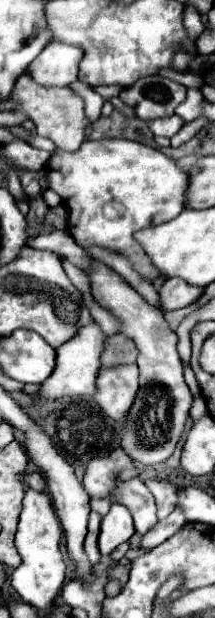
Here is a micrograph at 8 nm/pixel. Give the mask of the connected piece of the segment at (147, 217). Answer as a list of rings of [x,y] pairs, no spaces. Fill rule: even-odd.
[[[129,139],[83,141],[81,149],[73,153],[55,149],[45,167],[47,171],[43,177],[49,189],[63,197],[63,203],[69,209],[67,229],[77,245],[101,245],[119,251],[131,259],[135,271],[143,279],[159,277],[159,271],[143,257],[133,233],[149,225],[165,223],[183,211],[183,191],[187,189],[187,173],[183,169],[159,149]],[[109,203],[111,215],[105,213],[105,205]]]

